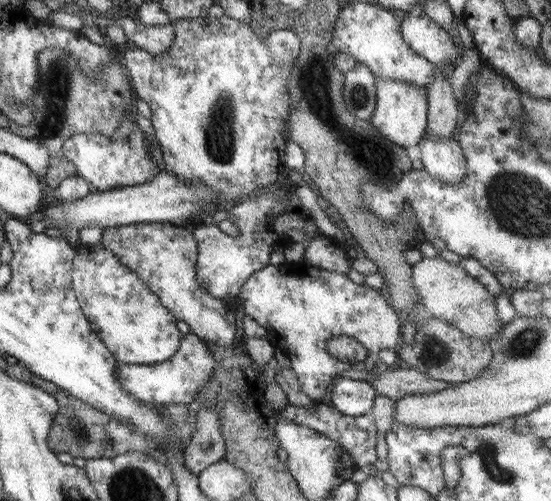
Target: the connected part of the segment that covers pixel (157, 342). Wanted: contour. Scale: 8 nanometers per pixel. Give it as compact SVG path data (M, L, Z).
M101 243L78 246L73 260L72 289L92 331L118 363L152 365L168 361L177 351L182 333L171 311L150 291L148 284Z

